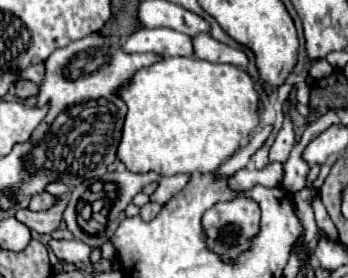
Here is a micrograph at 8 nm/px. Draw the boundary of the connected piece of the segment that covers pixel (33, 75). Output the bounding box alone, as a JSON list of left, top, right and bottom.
[19,63,45,83]

